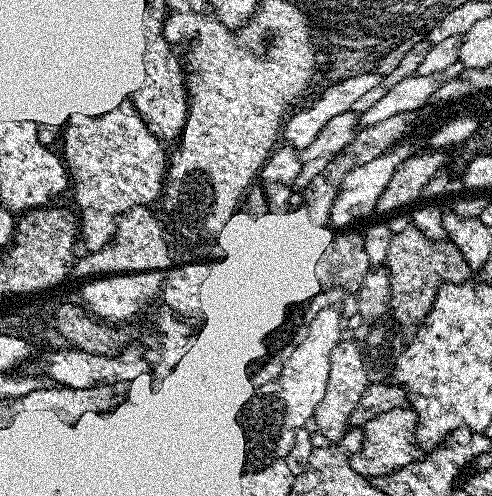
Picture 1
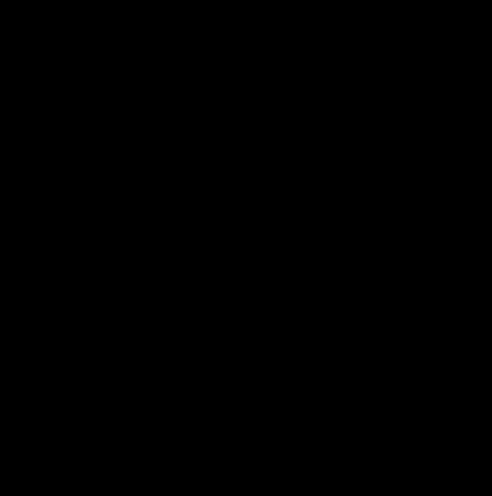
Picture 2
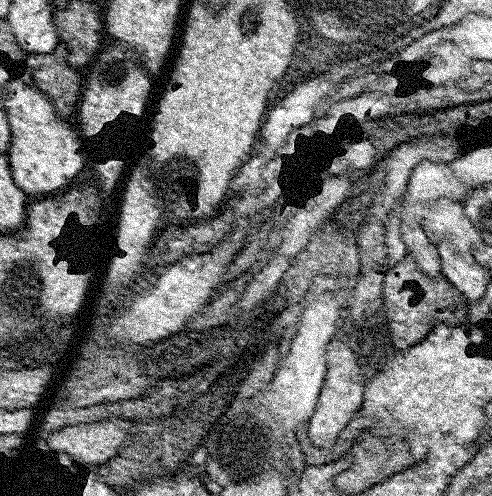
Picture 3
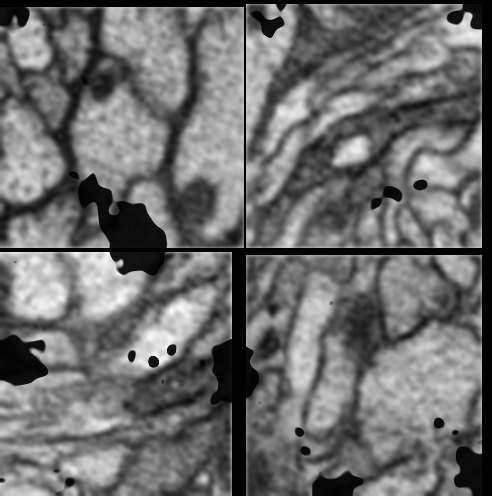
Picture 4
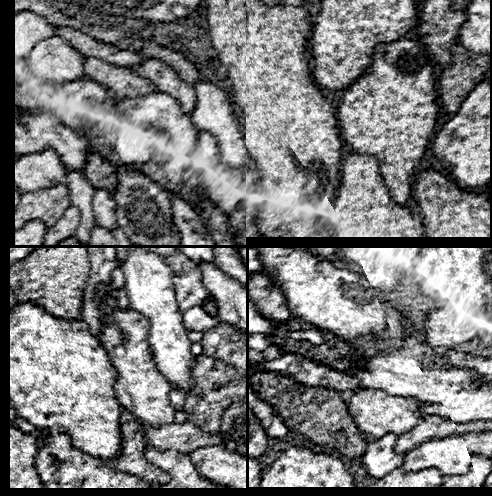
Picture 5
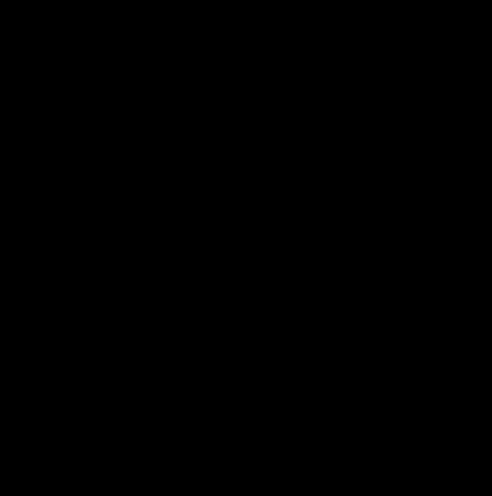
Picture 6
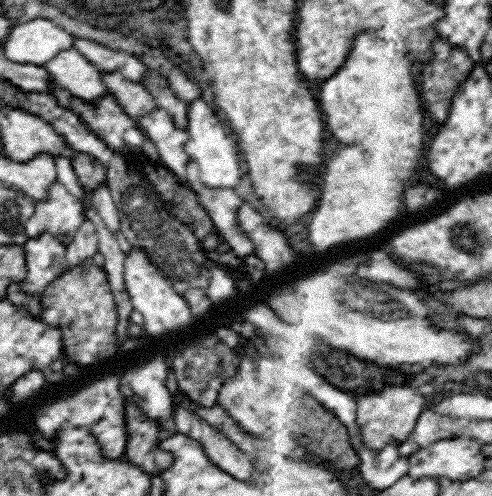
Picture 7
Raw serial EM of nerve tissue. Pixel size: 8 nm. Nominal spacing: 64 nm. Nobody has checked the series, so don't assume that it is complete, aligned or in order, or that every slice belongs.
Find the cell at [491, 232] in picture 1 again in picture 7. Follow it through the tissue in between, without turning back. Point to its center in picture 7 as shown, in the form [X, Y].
[45, 257]

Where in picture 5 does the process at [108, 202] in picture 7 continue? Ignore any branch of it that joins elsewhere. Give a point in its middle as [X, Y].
[105, 213]

